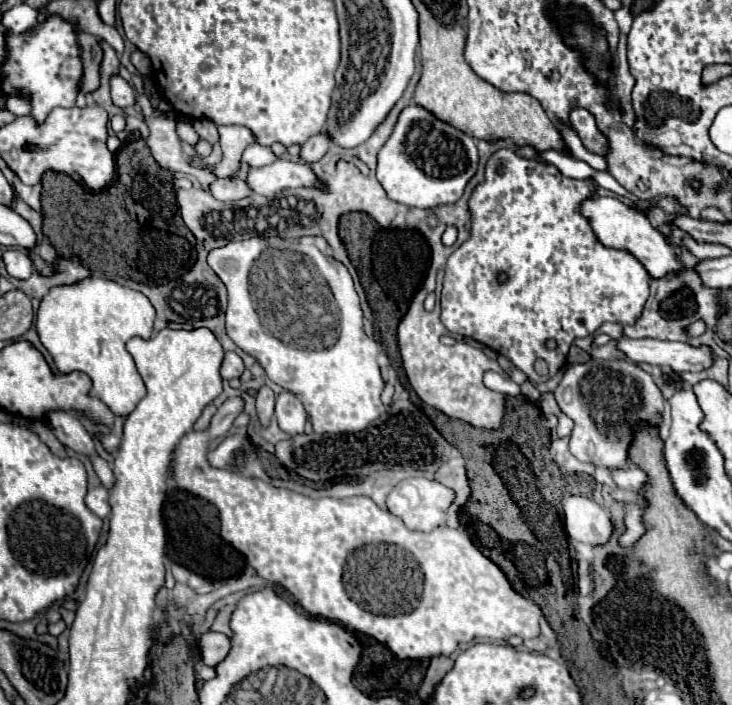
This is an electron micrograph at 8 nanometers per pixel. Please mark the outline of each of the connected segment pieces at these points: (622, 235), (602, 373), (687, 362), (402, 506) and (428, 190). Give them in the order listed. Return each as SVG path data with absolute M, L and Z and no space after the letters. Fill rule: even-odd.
M595 195L593 199L583 201L581 213L591 221L591 227L603 245L615 247L615 249L627 249L629 253L633 253L645 265L645 269L649 271L651 277L663 277L667 273L675 273L681 269L679 261L675 259L673 247L669 243L665 243L663 235L651 227L647 215L641 213L637 207L625 205L623 201L619 201L615 197Z
M593 359L583 365L571 365L555 393L561 395L561 411L573 419L575 427L571 433L571 443L569 449L579 461L589 461L593 465L603 465L603 467L623 467L627 465L627 449L633 439L633 429L637 427L639 421L647 421L651 425L661 425L663 423L663 407L665 399L661 395L661 389L655 385L649 373L633 365L631 361L607 361L607 359ZM563 389L571 389L571 399L563 399Z
M619 339L619 349L635 363L653 363L659 367L669 367L677 373L683 371L705 371L713 365L715 353L709 345L689 345L679 341L659 341L659 339Z
M411 477L411 479L403 479L399 481L393 491L387 497L387 509L401 517L403 523L409 529L417 529L417 531L433 531L435 527L443 525L447 519L447 509L449 505L455 501L455 491L441 485L439 481L433 479L425 479L425 477Z
M411 103L401 111L391 137L379 149L375 175L389 199L409 207L429 209L455 203L467 181L475 175L477 165L479 155L471 135L437 119L431 111L425 111L425 107Z

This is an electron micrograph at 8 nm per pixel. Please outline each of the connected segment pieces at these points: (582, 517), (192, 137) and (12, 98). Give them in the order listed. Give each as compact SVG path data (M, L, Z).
M573 495L563 503L565 527L571 539L587 543L591 547L605 545L613 533L613 521L609 511L597 505L589 497Z
M179 121L177 123L177 133L179 133L179 139L189 143L189 145L197 145L199 143L199 135L195 133L195 129L191 127L191 123L185 123L185 121Z
M9 95L7 109L15 115L29 115L29 99L25 99L25 95Z

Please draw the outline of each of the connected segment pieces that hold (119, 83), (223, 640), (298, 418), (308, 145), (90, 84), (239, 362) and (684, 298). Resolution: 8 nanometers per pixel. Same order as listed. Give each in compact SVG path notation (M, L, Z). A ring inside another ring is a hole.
M113 75L111 81L111 99L117 107L125 109L125 107L133 107L137 103L137 95L135 95L135 89L129 81L125 81L121 75Z
M209 631L209 633L203 633L197 641L201 645L201 661L205 665L215 667L225 659L225 655L229 655L231 643L229 643L229 637L223 633Z
M289 391L277 395L275 417L279 421L279 427L285 433L289 433L289 435L303 433L303 427L305 427L305 421L307 421L307 413L305 413L303 403L297 399L297 395L293 395Z
M321 131L321 133L309 137L309 139L303 143L301 157L303 157L307 163L319 161L319 159L327 153L327 149L329 149L331 143L333 143L333 141L329 139L329 135L325 135L325 131Z
M89 33L79 35L79 43L81 43L81 61L83 61L81 91L89 93L99 87L99 63L101 63L103 51L99 47L97 37L91 37Z
M233 351L225 353L223 365L221 365L221 377L229 381L229 379L233 379L233 377L241 377L243 371L245 371L243 359L241 359L237 353L233 353Z
M683 287L677 293L673 293L671 297L663 299L661 305L659 305L661 307L661 315L665 319L683 319L683 317L691 315L693 311L697 311L697 305L691 303L691 295L693 295L693 291Z

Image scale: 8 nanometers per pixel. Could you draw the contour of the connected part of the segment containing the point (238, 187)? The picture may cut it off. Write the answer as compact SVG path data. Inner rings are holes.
M241 168L240 170L229 177L229 179L215 179L209 185L209 193L217 199L217 201L237 201L243 199L247 195L251 195L249 187L247 187L247 173L249 169Z

